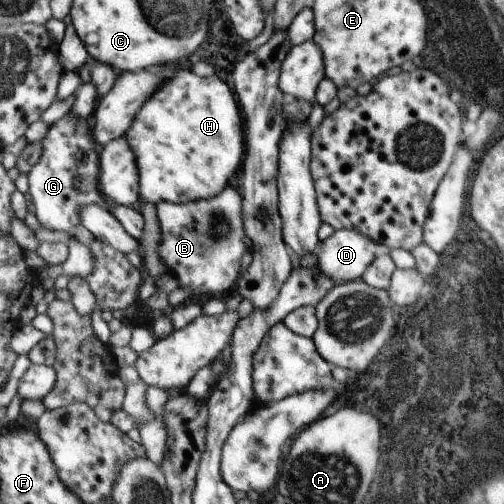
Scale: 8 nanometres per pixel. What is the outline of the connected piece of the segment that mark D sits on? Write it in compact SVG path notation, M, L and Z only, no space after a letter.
M340 229L320 241L317 266L335 284L360 280L376 258L375 243L354 230Z

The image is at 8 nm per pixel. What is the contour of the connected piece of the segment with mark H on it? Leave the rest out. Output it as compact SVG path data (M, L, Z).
M191 68L181 70L176 76L165 81L165 83L157 89L157 91L137 112L137 115L132 121L132 126L126 131L125 137L137 156L137 167L140 170L139 202L146 201L155 205L160 201L187 203L190 201L209 199L214 196L214 194L218 194L218 192L224 190L224 186L228 184L228 180L238 172L238 168L240 168L240 164L242 164L242 158L244 158L244 130L242 130L242 116L240 116L238 104L236 104L236 100L234 100L234 96L232 96L230 88L226 86L226 82L218 80L217 75L212 74L212 76L204 77L198 76L191 71Z

